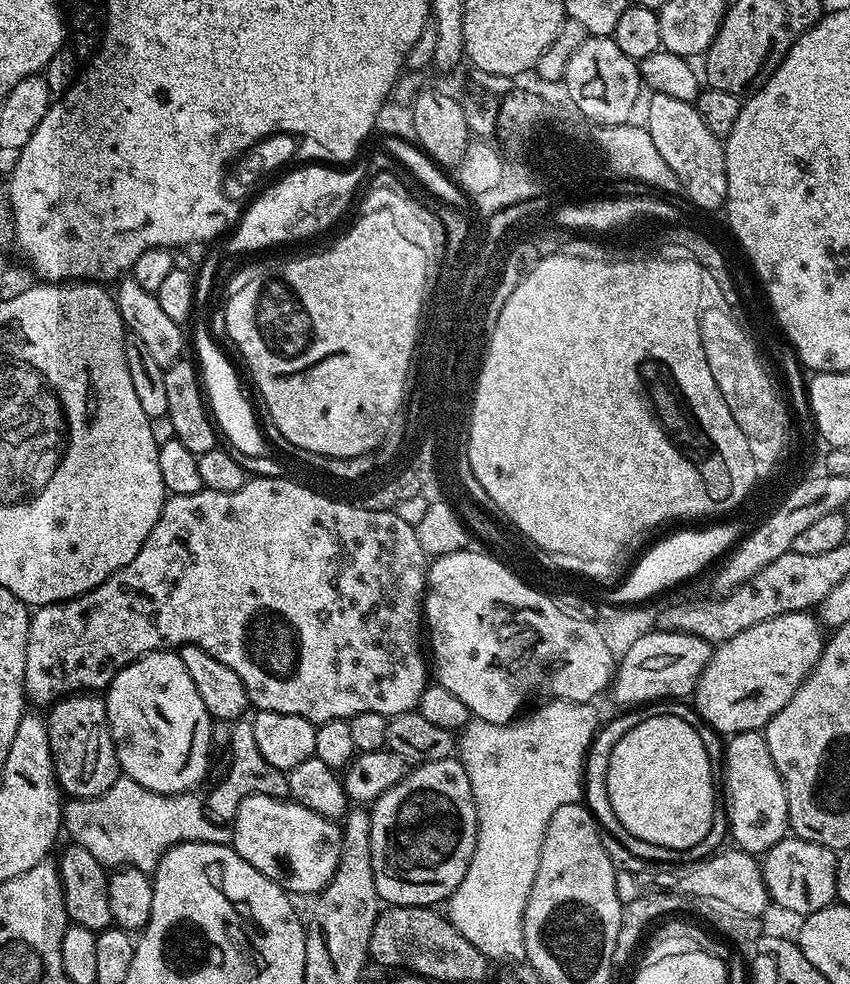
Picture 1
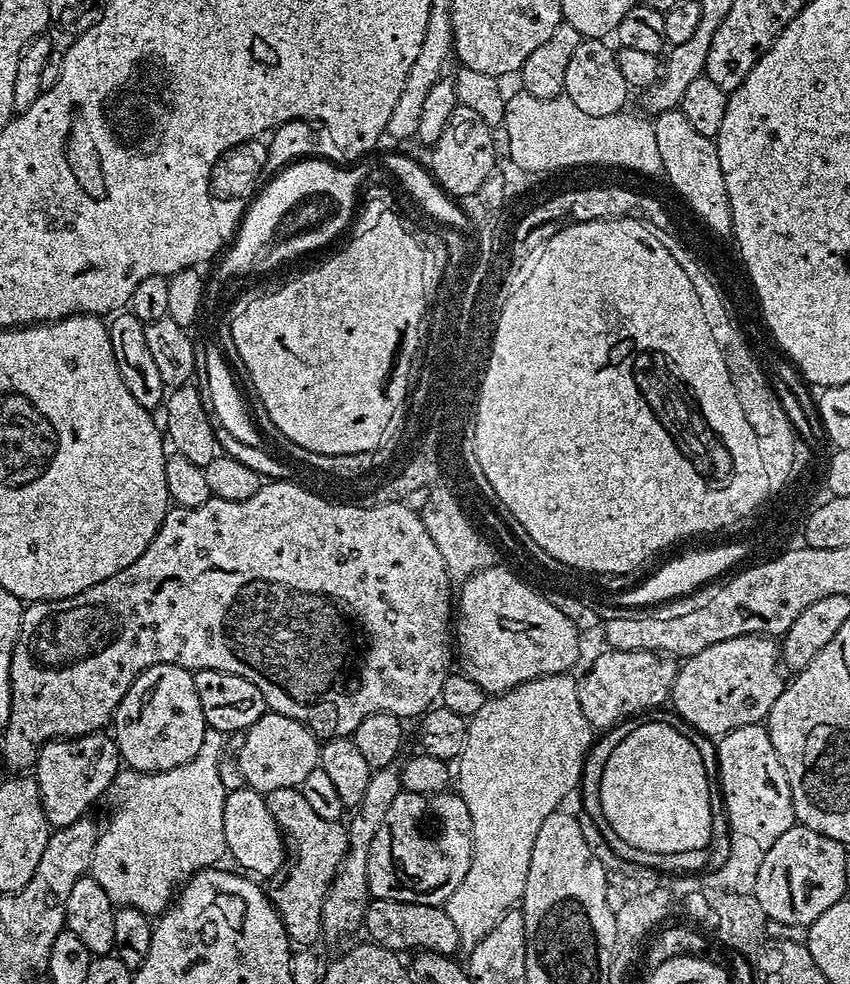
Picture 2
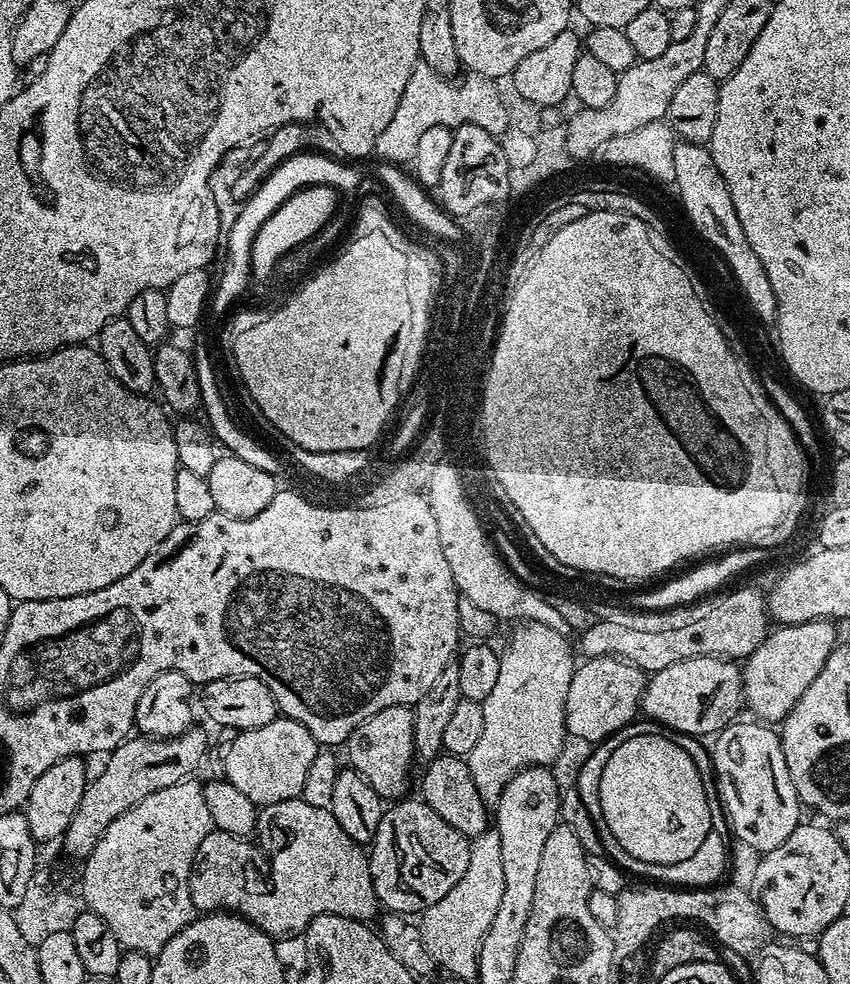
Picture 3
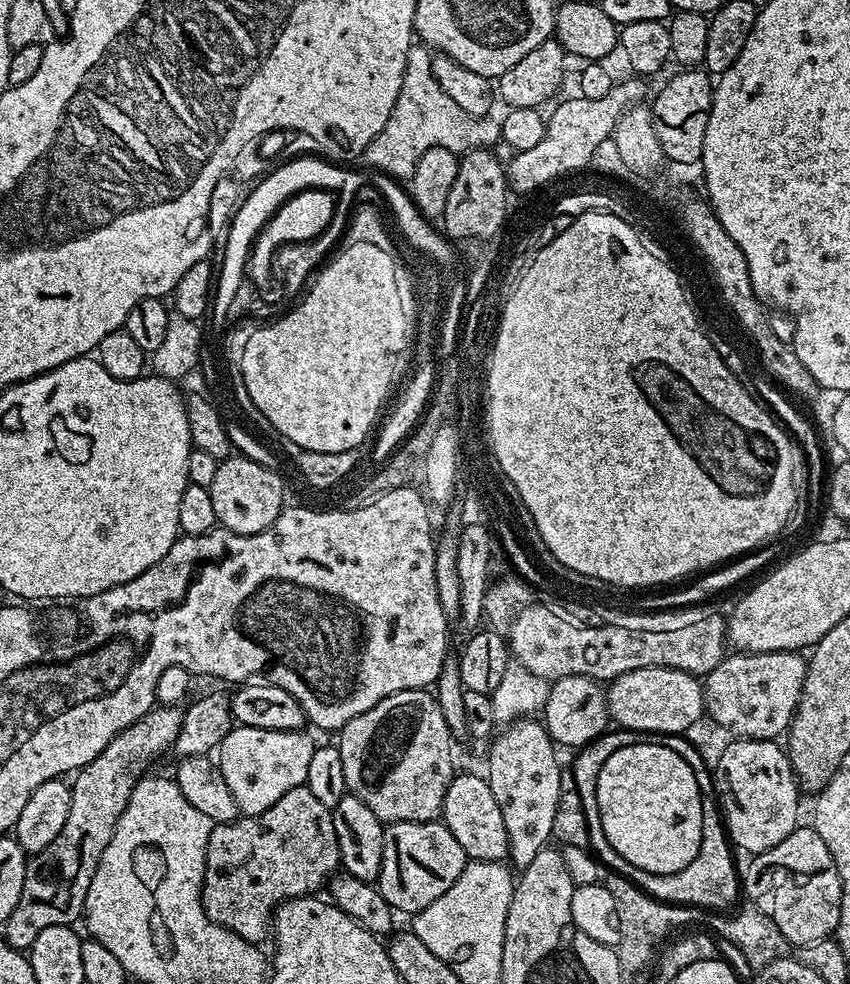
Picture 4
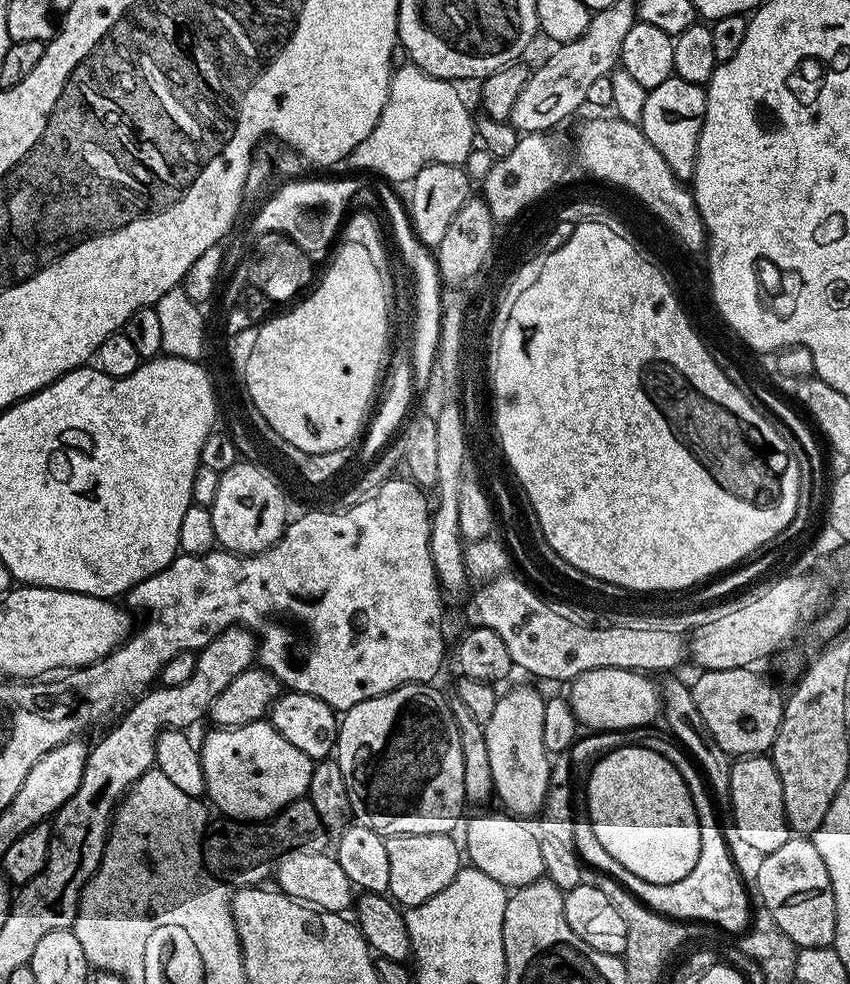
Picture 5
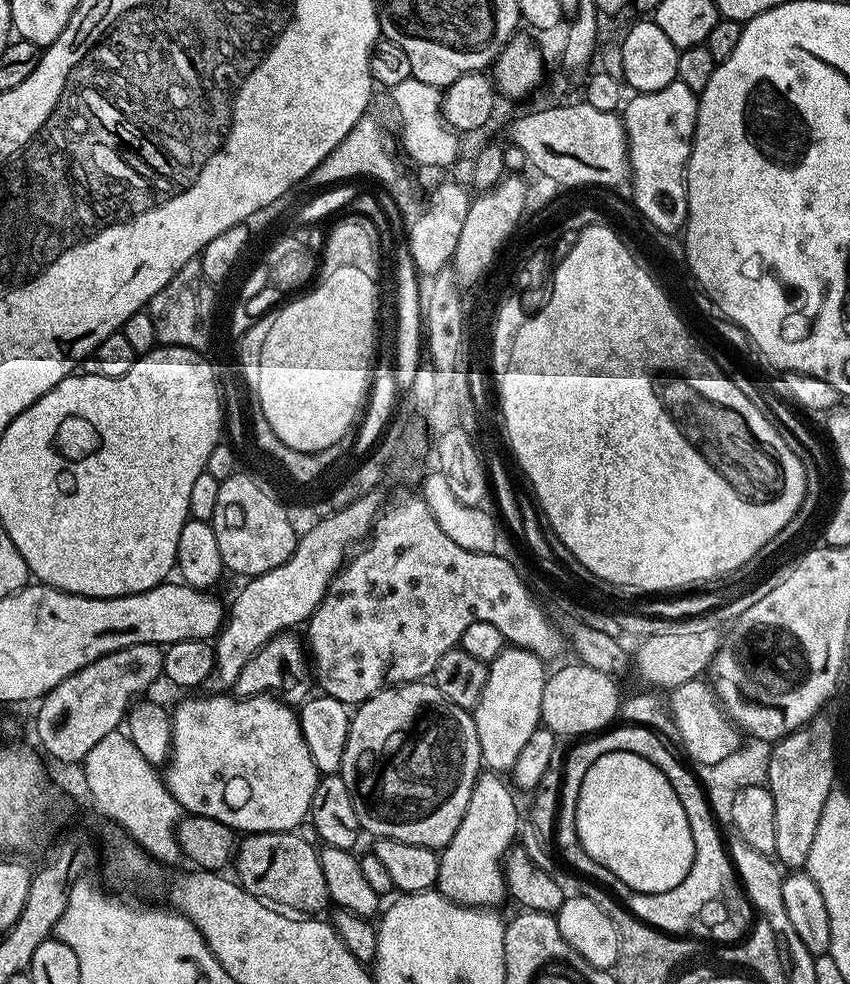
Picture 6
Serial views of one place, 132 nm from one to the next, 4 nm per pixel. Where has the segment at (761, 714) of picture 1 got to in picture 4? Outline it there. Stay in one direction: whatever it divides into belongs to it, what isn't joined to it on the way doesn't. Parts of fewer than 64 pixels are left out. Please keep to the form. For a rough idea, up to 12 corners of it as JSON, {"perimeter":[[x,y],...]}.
{"perimeter":[[673,668],[607,685],[608,714],[632,732],[687,733],[704,685]]}

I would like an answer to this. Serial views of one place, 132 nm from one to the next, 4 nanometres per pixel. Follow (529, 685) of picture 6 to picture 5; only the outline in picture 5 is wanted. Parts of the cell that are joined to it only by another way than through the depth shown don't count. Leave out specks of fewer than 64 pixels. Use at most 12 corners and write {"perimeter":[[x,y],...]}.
{"perimeter":[[501,695],[485,722],[495,799],[517,818],[544,804],[545,697]]}

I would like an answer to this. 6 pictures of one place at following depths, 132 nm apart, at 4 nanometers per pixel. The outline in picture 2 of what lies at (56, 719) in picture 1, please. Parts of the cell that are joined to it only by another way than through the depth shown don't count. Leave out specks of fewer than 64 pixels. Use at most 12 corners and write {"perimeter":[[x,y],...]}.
{"perimeter":[[104,732],[57,738],[34,765],[53,829],[88,807],[122,768]]}

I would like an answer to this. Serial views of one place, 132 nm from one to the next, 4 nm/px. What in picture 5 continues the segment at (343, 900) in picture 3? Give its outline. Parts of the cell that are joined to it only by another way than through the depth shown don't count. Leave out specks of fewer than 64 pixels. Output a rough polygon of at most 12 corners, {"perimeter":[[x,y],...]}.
{"perimeter":[[312,801],[263,822],[223,821],[204,866],[229,886],[269,879],[321,831]]}

